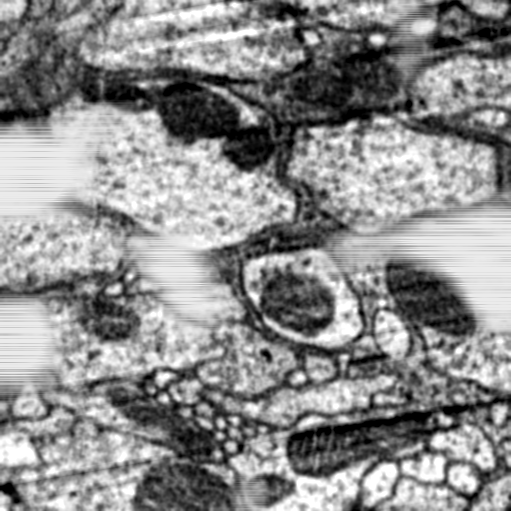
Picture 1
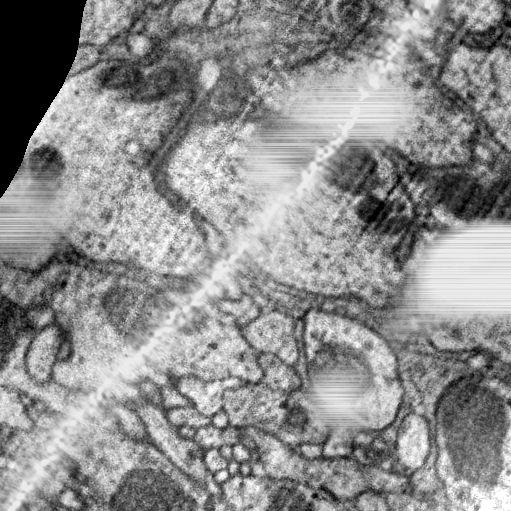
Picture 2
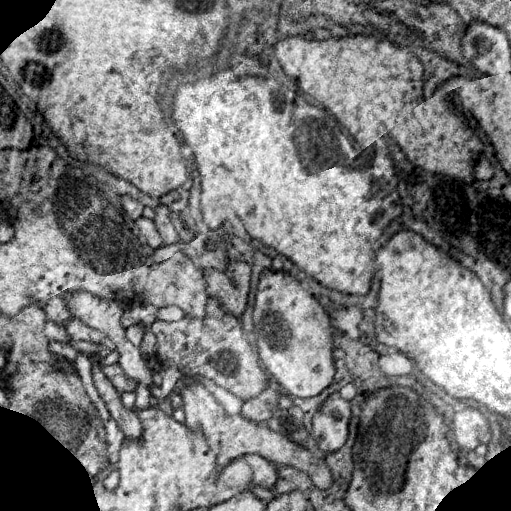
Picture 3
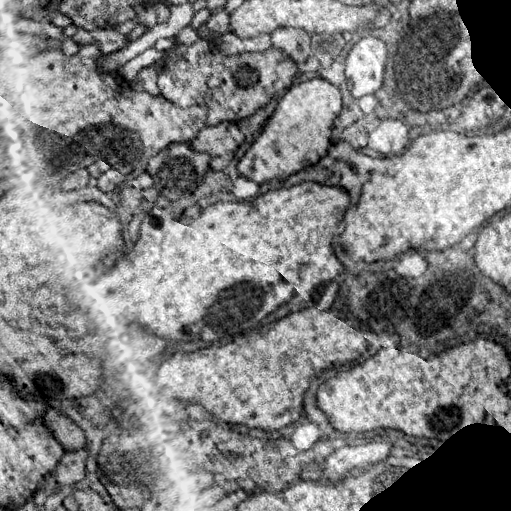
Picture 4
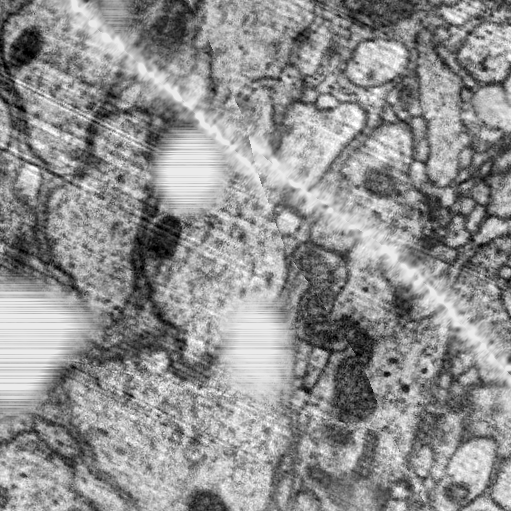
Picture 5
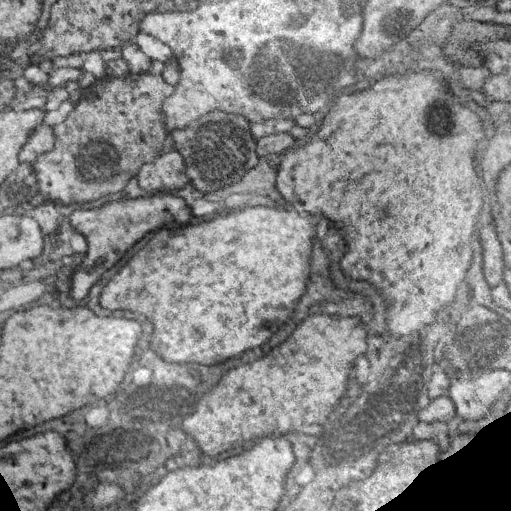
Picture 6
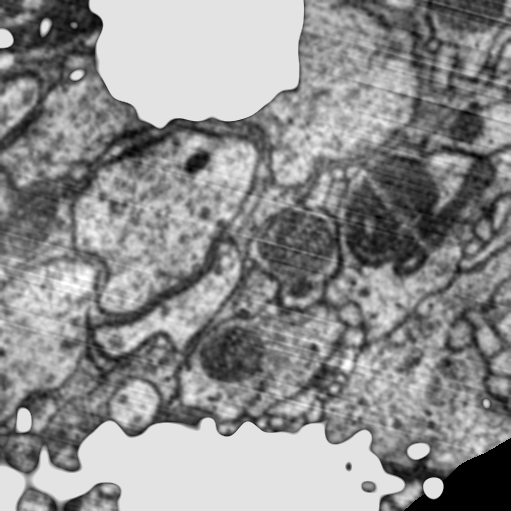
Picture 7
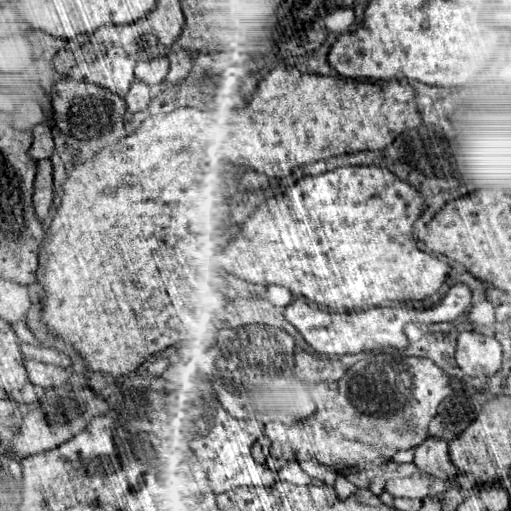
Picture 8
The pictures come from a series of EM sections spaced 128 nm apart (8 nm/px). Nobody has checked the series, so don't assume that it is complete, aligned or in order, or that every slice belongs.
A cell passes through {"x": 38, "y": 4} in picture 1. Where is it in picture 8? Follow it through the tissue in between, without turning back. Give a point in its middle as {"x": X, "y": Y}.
{"x": 43, "y": 198}

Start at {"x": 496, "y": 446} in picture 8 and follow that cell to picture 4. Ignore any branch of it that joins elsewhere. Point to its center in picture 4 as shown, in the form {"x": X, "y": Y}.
{"x": 268, "y": 11}

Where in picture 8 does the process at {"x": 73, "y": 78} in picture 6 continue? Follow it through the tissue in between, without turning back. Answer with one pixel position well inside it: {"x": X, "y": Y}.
{"x": 414, "y": 488}

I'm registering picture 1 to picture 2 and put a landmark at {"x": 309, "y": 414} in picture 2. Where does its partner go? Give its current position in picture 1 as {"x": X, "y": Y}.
{"x": 288, "y": 356}

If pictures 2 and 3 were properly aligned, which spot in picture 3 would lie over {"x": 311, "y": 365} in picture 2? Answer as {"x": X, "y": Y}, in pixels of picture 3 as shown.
{"x": 252, "y": 317}

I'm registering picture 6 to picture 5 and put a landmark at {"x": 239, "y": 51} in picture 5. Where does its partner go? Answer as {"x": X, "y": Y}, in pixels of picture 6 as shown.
{"x": 102, "y": 343}

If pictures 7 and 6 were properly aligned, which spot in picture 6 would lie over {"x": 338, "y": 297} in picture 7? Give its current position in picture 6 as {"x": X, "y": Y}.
{"x": 186, "y": 91}

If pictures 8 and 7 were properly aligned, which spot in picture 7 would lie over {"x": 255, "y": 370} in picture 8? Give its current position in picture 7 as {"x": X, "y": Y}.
{"x": 301, "y": 255}

